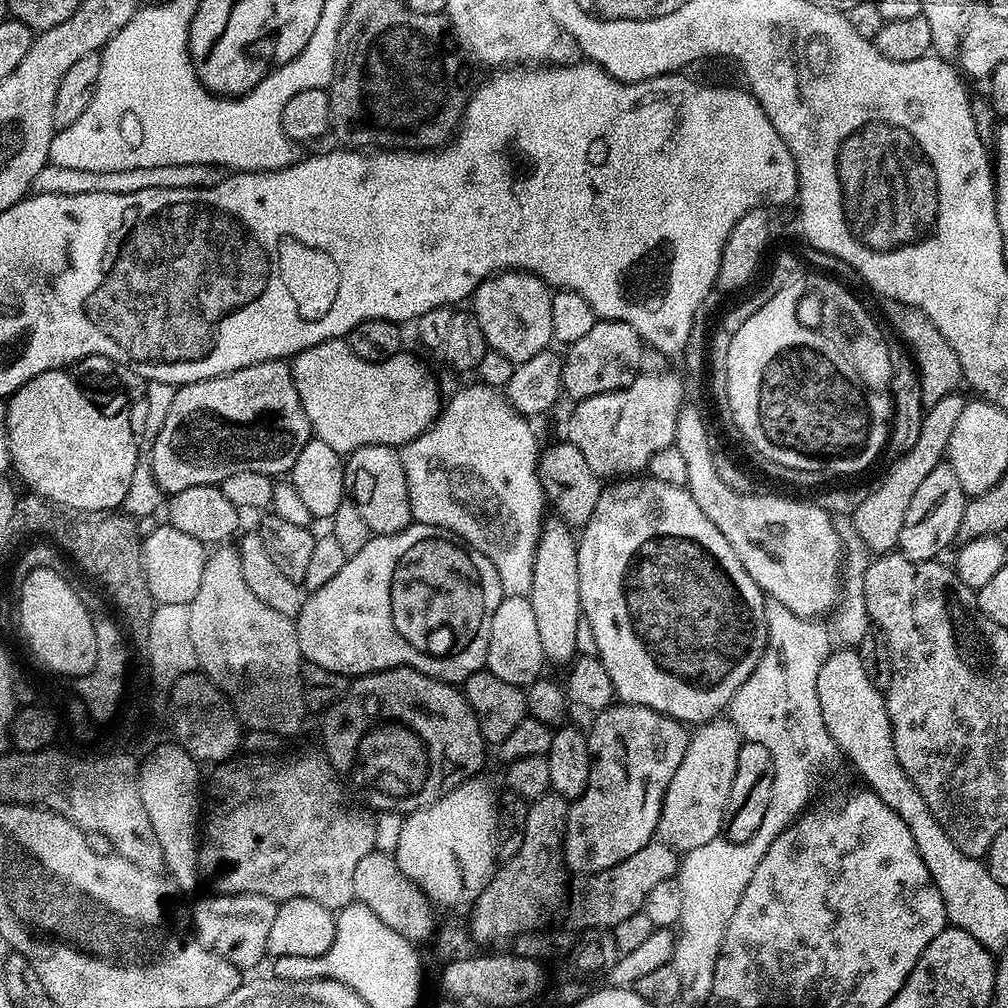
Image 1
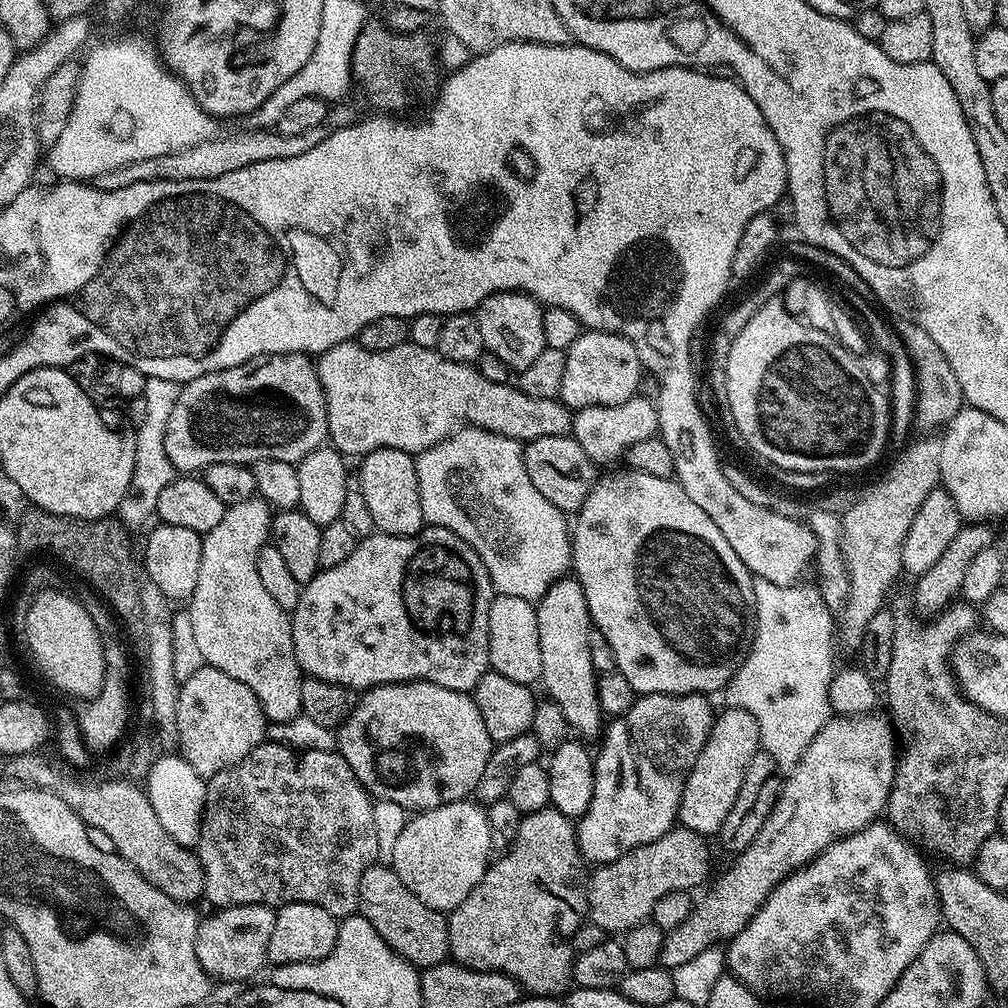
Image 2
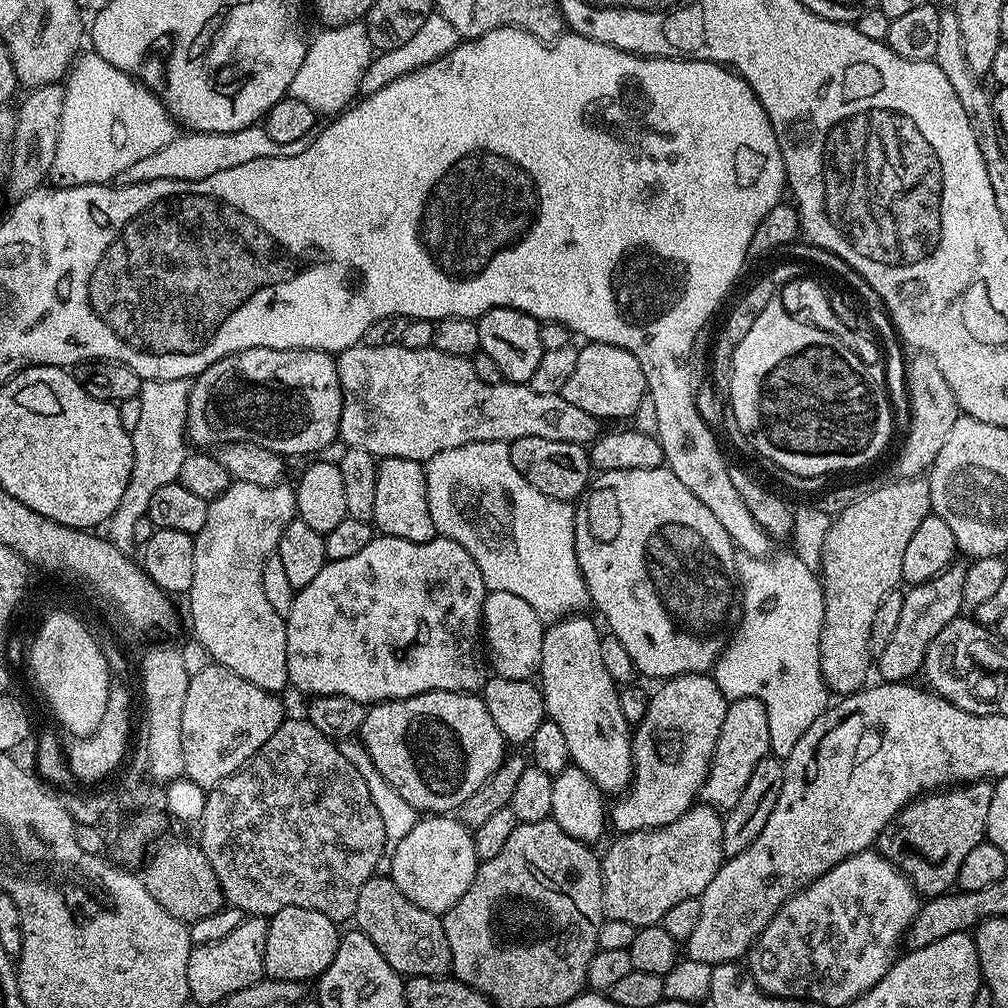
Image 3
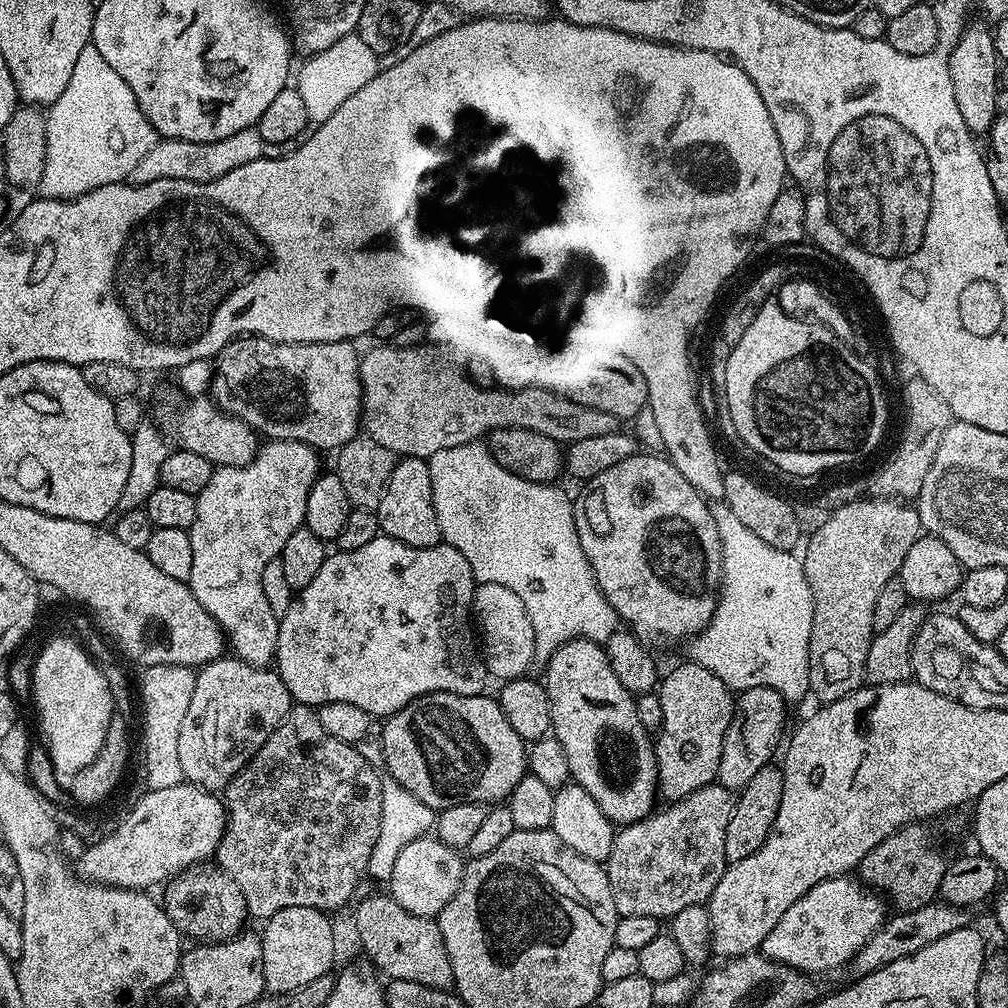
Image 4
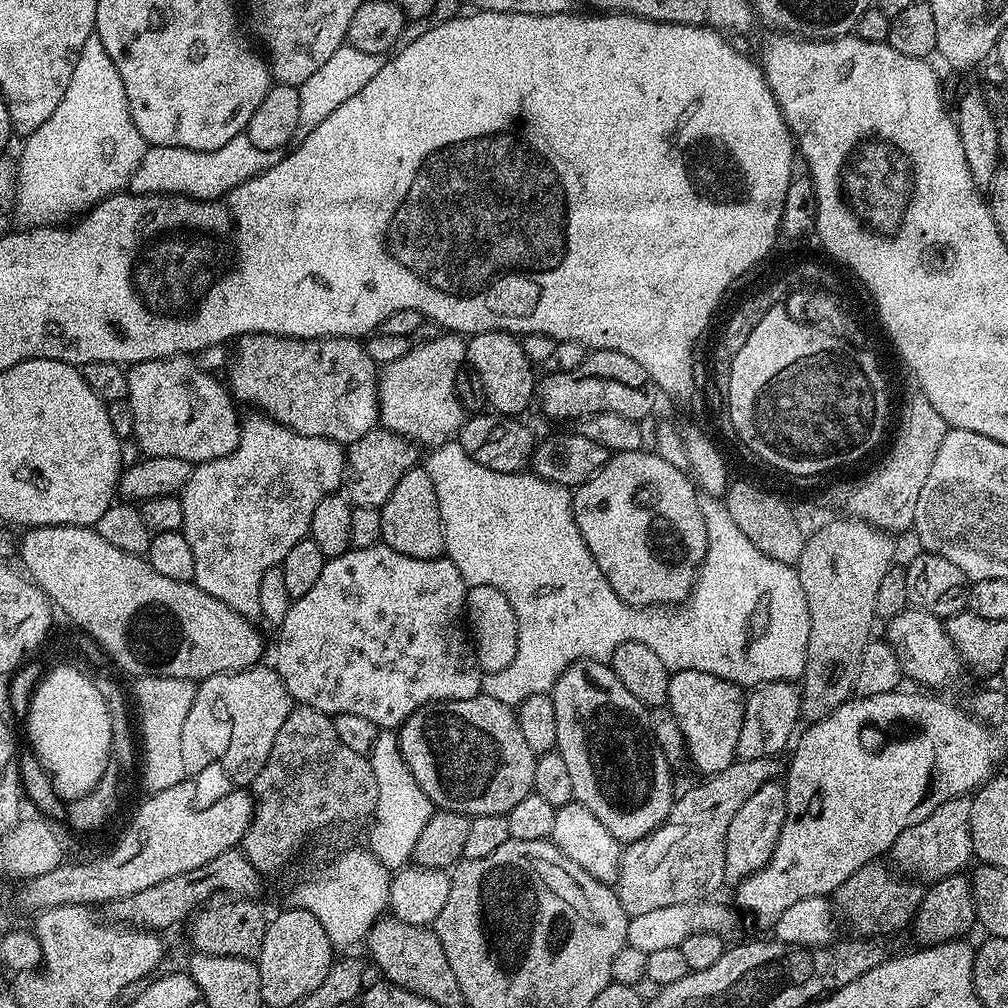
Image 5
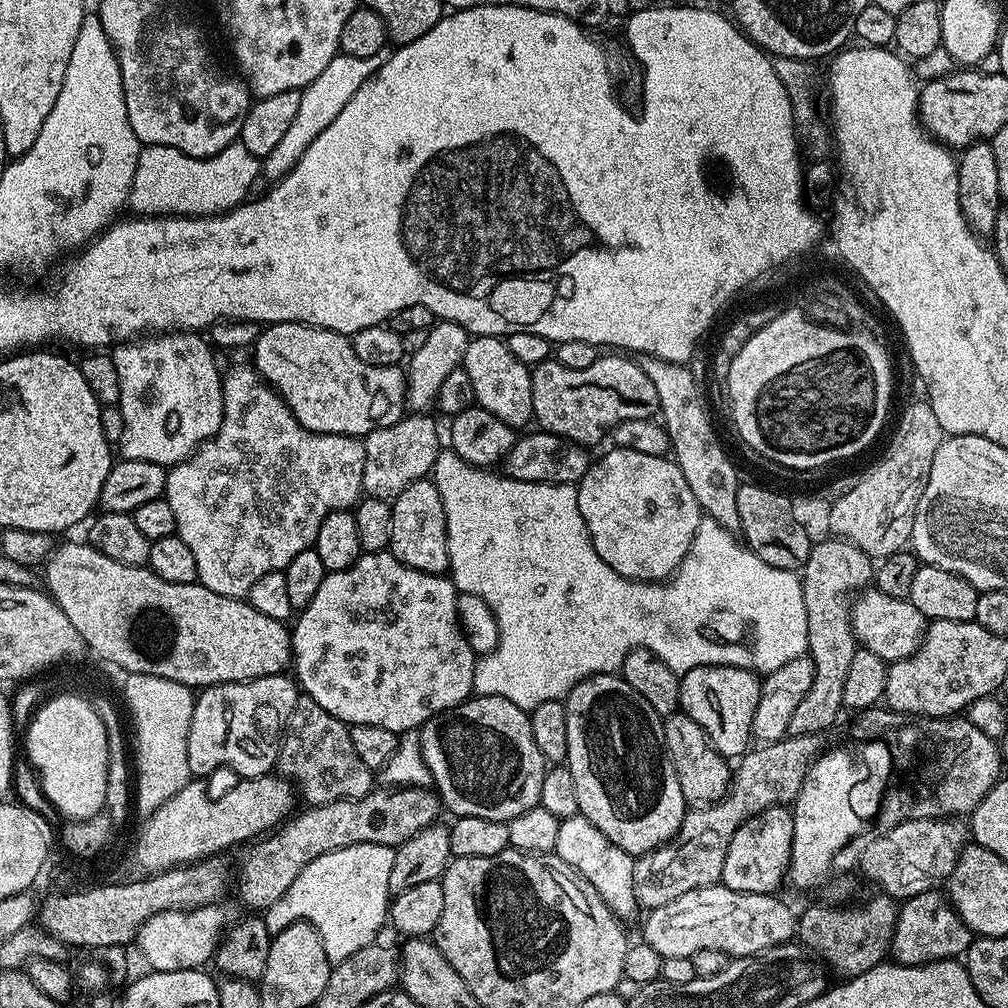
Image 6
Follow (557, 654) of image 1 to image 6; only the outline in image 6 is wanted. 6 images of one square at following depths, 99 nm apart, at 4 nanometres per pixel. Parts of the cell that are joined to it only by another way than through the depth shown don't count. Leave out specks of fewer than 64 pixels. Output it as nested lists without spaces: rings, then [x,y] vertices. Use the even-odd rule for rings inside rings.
[[[604,672],[600,676],[587,676],[585,680],[580,680],[568,691],[564,700],[564,709],[566,710],[566,746],[568,747],[568,759],[566,766],[570,774],[574,774],[574,787],[578,794],[579,815],[585,816],[614,846],[626,850],[634,858],[644,856],[647,852],[653,852],[655,848],[661,848],[676,836],[676,832],[682,826],[686,805],[682,798],[682,786],[678,786],[678,774],[674,774],[674,766],[668,760],[668,753],[664,750],[664,722],[662,717],[655,712],[654,707],[642,698],[641,694],[632,686],[624,681],[620,674]]]

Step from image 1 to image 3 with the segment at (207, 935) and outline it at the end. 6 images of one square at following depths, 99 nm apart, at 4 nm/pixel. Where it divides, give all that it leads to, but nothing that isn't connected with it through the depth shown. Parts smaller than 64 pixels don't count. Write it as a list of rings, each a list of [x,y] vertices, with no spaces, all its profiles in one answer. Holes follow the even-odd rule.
[[[248,916],[241,919],[237,928],[229,930],[225,936],[212,940],[209,944],[197,943],[190,954],[190,962],[186,966],[186,982],[191,1003],[212,1004],[218,1006],[230,994],[238,994],[238,990],[246,990],[246,986],[254,986],[254,982],[265,979],[264,955],[266,954],[266,934],[268,933],[268,920],[263,916]]]

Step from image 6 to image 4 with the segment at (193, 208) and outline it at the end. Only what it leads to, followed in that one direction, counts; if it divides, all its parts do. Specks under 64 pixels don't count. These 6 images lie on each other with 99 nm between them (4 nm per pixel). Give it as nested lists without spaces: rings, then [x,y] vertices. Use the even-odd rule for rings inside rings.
[[[254,126],[246,130],[238,130],[238,134],[230,134],[230,138],[222,138],[218,142],[182,142],[160,138],[157,139],[154,150],[148,151],[140,159],[138,166],[130,170],[128,180],[134,184],[159,180],[185,180],[195,184],[214,182],[222,178],[222,174],[230,174],[230,170],[238,170],[238,166],[246,166],[246,162],[282,158],[289,150],[289,145],[266,142],[266,138],[262,138],[262,134]]]

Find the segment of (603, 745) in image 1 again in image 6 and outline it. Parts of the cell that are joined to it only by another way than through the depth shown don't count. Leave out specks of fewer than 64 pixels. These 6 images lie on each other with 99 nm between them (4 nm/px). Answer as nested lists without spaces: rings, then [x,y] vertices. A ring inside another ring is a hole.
[[[715,664],[698,666],[679,679],[679,711],[698,722],[716,753],[725,758],[739,758],[749,751],[748,740],[753,739],[752,723],[754,710],[758,710],[761,677],[745,668]]]

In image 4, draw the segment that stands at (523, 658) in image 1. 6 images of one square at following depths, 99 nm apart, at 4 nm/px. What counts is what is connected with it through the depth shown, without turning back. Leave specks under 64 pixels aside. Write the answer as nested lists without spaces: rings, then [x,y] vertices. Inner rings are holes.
[[[497,583],[477,585],[472,596],[472,620],[475,624],[480,643],[481,656],[489,677],[503,682],[521,679],[530,664],[535,661],[534,630],[526,608],[520,597],[506,586]]]

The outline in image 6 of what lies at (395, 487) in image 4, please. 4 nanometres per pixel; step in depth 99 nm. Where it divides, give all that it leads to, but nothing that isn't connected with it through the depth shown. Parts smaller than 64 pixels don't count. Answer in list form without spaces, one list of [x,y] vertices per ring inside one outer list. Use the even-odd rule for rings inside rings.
[[[431,479],[416,480],[398,498],[391,501],[392,526],[388,548],[392,555],[414,570],[422,570],[435,576],[447,573],[448,531],[446,530],[446,510],[442,506],[442,494]]]

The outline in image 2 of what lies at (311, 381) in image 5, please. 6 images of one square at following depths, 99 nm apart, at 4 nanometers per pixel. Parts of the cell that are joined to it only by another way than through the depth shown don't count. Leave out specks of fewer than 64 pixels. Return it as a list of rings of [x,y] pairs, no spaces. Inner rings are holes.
[[[274,352],[187,381],[178,394],[178,402],[174,402],[164,437],[166,458],[180,474],[200,474],[218,462],[254,466],[259,460],[277,460],[299,464],[306,454],[328,440],[326,398],[313,357],[302,352]]]

